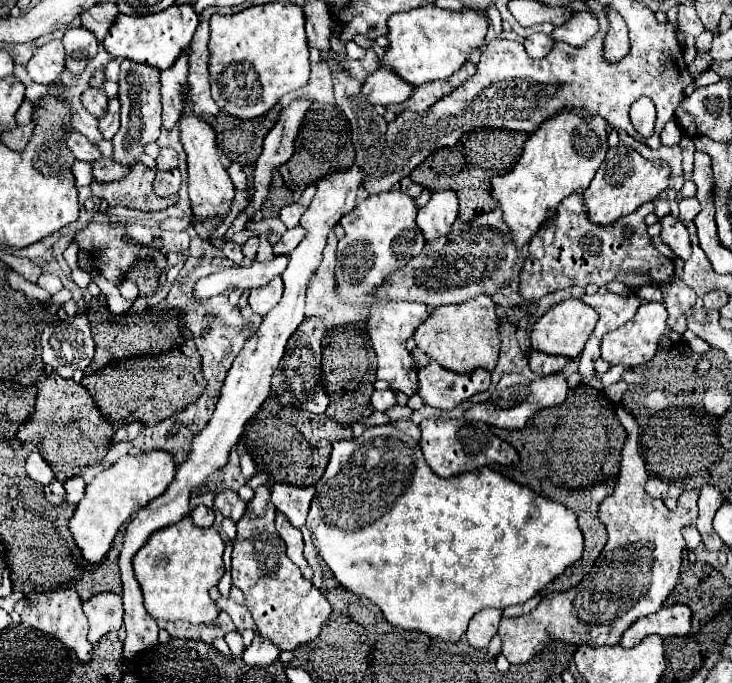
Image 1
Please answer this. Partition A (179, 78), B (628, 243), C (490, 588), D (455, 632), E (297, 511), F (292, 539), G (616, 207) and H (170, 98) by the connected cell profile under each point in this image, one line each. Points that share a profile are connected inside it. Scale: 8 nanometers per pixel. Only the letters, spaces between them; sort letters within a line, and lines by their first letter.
A H
B
C D
E
F
G

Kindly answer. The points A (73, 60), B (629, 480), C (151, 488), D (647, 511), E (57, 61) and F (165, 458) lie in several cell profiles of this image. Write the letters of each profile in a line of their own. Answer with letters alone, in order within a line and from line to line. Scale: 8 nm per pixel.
A
B D
C F
E

